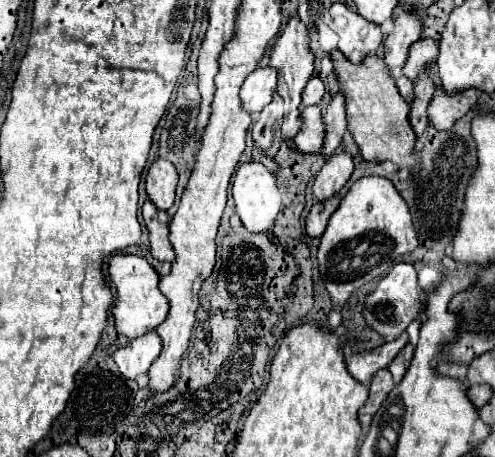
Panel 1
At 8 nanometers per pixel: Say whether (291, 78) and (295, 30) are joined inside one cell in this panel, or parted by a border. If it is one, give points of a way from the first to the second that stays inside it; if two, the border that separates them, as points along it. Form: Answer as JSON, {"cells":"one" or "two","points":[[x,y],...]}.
{"cells":"one","points":[[290,54]]}

